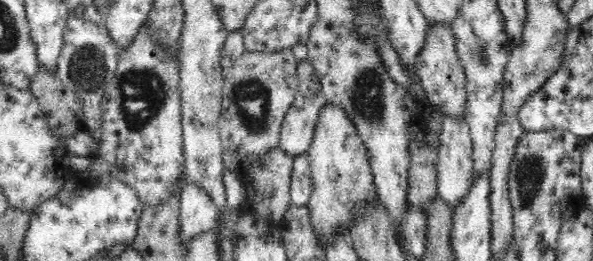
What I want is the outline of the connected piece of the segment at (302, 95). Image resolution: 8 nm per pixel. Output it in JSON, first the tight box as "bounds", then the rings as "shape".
{"bounds":[279,63,328,157],"shape":[[[300,63],[296,66],[296,73],[299,74],[298,90],[285,114],[279,140],[279,147],[292,157],[307,152],[318,115],[328,103],[312,64]]]}

